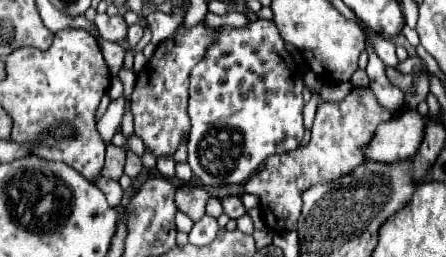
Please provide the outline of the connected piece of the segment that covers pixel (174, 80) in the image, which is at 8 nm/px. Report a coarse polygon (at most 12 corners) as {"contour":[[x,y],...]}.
{"contour":[[181,22],[137,74],[135,134],[155,158],[189,136],[189,72],[217,28]]}

